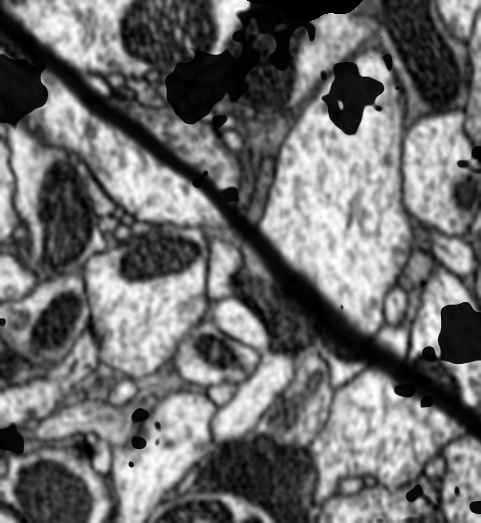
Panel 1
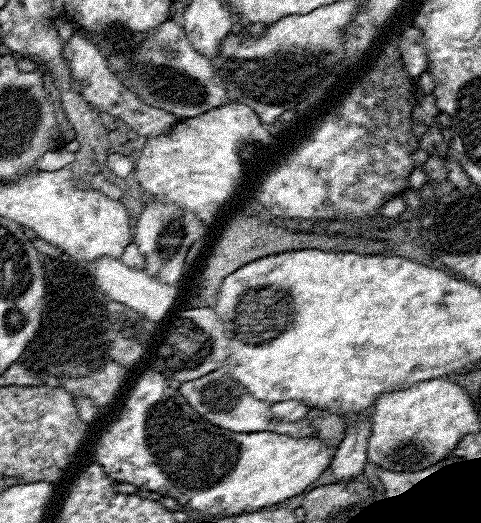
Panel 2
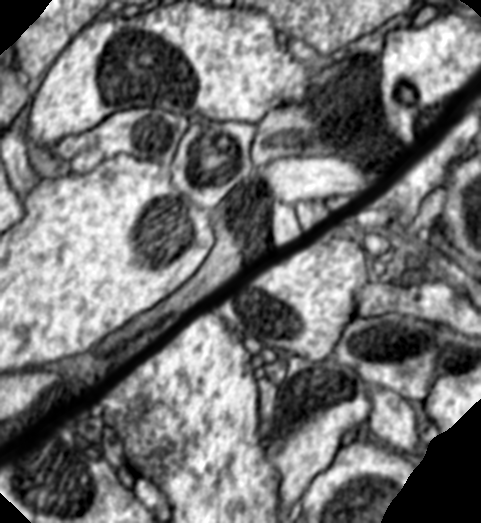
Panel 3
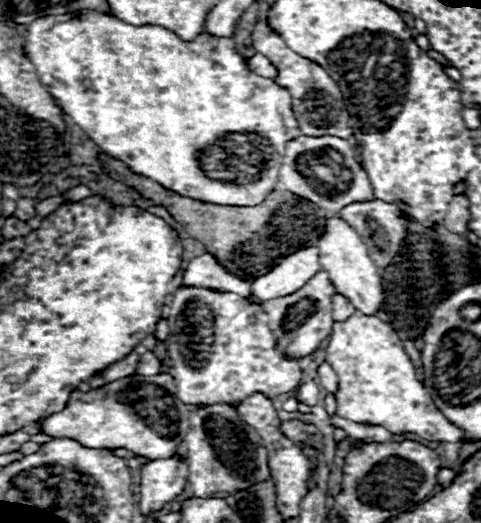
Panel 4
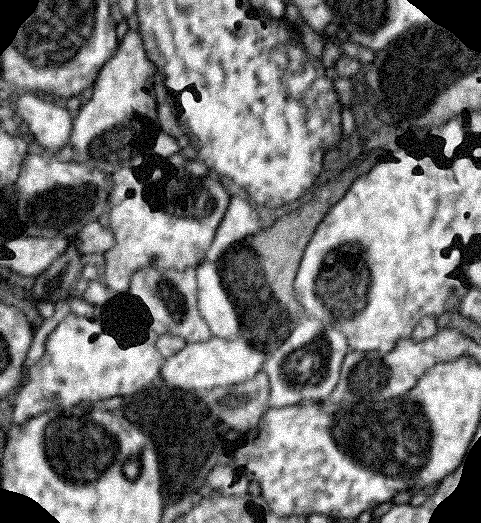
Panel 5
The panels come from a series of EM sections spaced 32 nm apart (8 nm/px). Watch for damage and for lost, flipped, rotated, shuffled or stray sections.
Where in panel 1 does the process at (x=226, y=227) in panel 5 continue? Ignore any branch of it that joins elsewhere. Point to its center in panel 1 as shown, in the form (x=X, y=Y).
(x=226, y=259)

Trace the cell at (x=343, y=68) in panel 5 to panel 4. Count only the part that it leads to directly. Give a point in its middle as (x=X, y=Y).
(x=26, y=210)

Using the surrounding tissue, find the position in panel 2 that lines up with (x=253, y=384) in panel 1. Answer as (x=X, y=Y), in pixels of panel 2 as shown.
(x=147, y=287)

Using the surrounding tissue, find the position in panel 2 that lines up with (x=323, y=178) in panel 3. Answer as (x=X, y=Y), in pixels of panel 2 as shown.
(x=134, y=286)

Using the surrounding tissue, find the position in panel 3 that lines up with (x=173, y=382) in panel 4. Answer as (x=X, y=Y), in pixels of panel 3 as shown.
(x=302, y=358)

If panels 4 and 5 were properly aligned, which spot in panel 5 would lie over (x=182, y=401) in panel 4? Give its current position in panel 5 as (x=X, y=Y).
(x=122, y=168)

